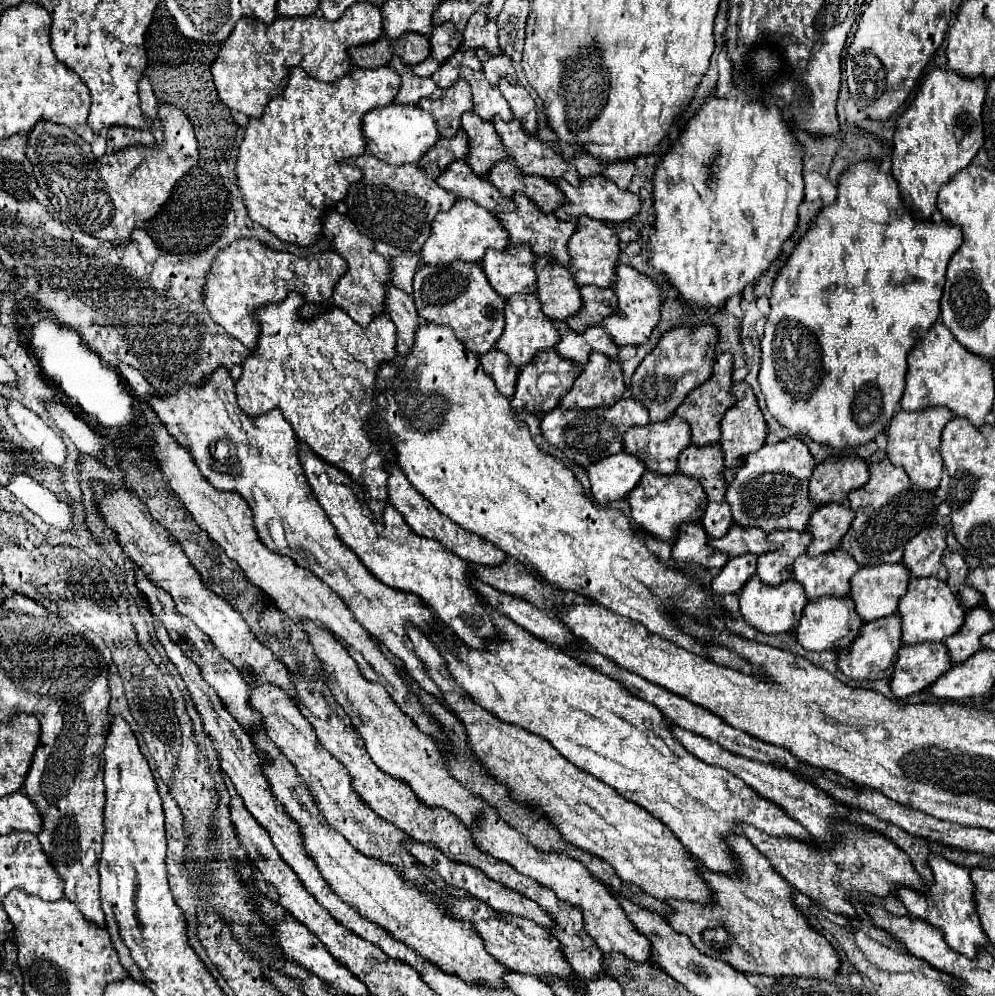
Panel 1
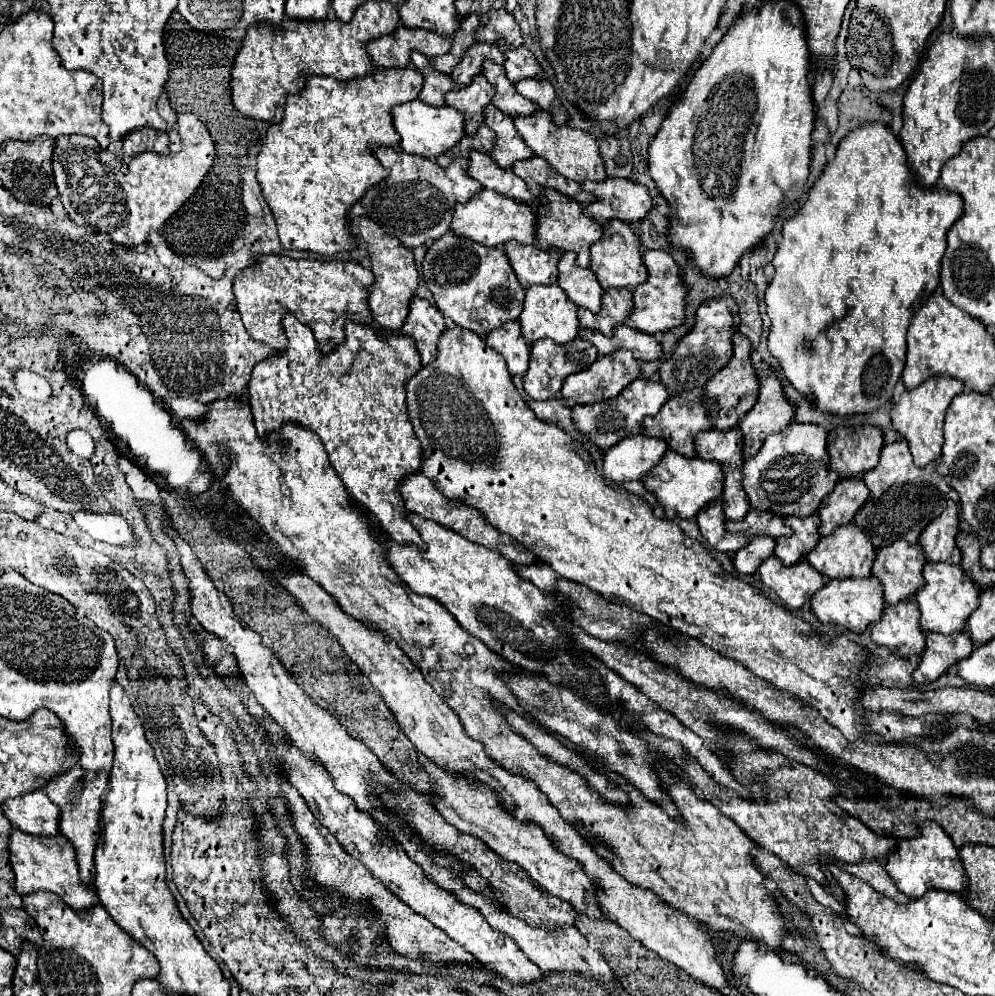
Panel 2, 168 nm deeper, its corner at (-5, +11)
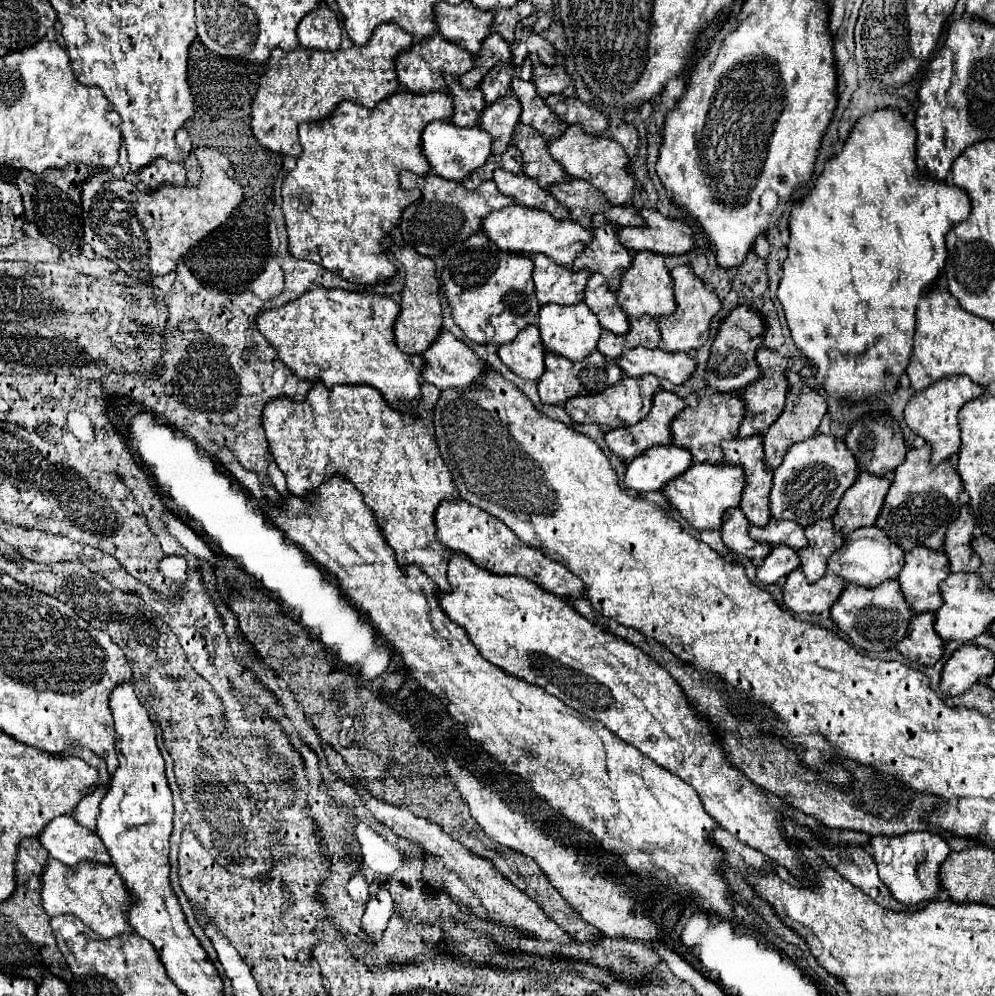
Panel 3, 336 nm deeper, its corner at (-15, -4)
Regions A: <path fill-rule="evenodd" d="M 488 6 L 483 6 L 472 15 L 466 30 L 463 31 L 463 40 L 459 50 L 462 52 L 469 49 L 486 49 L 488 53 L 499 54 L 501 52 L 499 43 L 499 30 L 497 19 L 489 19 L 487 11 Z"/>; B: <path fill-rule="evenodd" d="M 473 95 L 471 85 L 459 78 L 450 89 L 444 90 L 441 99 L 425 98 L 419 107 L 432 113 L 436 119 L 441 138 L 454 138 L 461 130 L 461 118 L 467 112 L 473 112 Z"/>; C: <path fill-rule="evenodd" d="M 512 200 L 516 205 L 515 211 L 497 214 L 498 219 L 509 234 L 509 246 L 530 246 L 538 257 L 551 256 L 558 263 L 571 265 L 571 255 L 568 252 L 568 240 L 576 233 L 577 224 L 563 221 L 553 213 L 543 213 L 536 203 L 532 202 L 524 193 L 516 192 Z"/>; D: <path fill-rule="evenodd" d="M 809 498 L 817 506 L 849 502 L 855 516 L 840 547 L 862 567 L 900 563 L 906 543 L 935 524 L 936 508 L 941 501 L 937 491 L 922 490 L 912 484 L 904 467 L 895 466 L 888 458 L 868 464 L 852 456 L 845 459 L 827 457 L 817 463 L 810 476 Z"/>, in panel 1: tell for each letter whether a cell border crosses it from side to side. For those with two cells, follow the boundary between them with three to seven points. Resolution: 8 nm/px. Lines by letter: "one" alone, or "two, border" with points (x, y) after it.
A: one
B: one
C: one
D: two, border (869, 464), (866, 482), (853, 489), (847, 495), (847, 500)

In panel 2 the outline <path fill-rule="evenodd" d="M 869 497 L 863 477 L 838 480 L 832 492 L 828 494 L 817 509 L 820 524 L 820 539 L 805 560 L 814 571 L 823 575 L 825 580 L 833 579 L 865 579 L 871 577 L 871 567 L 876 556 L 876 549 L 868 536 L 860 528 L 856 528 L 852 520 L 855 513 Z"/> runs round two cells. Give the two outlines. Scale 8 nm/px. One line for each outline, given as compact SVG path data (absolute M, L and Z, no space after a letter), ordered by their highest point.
M863 477L838 480L817 509L820 537L829 536L835 528L852 523L855 513L869 497Z
M853 523L835 528L829 536L820 537L817 545L806 555L805 560L814 571L823 575L825 580L865 579L871 577L871 567L876 556L876 549L868 536Z

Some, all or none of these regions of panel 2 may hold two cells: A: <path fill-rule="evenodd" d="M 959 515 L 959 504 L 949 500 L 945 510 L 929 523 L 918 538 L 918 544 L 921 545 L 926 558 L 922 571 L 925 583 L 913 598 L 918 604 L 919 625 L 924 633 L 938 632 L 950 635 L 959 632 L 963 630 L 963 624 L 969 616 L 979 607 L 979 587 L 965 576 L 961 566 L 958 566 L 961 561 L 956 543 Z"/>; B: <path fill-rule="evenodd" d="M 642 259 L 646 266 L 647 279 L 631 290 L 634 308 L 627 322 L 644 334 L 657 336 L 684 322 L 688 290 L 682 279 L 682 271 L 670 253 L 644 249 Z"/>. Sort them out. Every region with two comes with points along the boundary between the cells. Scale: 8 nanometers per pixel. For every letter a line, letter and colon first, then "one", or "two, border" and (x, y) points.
A: two, border (926, 563), (943, 561), (957, 565)
B: one

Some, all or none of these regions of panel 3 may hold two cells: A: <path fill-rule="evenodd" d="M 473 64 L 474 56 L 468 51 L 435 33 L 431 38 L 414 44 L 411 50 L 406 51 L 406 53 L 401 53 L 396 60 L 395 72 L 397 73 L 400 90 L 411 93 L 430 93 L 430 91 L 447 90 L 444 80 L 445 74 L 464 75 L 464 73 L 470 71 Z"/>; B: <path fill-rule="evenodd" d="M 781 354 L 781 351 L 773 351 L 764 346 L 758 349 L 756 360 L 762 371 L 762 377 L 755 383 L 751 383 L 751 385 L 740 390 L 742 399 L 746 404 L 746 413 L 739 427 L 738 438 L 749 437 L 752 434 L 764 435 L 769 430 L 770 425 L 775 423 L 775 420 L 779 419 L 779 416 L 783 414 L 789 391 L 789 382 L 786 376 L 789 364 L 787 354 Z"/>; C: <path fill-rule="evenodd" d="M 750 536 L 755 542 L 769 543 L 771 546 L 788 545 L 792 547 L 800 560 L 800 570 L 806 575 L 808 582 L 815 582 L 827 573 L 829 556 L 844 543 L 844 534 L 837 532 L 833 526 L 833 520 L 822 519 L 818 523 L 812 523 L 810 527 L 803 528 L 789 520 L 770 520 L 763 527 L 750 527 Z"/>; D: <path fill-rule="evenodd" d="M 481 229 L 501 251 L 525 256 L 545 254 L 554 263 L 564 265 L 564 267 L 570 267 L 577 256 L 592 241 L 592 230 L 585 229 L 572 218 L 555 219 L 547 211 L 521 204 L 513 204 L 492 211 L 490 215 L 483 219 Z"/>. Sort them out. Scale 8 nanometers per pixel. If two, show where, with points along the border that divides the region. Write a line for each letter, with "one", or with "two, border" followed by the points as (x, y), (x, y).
A: one
B: one
C: two, border (805, 528), (804, 537), (807, 543), (796, 552)
D: one

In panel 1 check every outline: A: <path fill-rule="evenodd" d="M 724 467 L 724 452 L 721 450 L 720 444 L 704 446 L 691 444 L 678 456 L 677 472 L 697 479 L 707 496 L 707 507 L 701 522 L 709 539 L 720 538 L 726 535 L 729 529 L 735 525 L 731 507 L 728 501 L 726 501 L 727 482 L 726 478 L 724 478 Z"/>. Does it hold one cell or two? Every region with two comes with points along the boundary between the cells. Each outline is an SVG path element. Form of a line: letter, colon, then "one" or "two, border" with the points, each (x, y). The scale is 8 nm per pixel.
A: one

